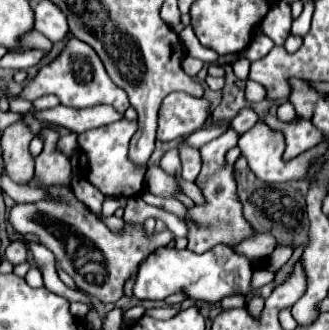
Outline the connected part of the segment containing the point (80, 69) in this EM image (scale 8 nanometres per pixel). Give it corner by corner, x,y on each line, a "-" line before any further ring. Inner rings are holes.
71,37
67,41
65,49
49,65
43,65
39,69
39,73
31,81
27,81
21,91
21,97
27,101
35,101
41,95
57,95
63,105
77,107
77,109
93,107
93,105
101,105
101,103
113,105
117,111
125,111
129,107
127,93
111,81
101,59
93,51
93,47
89,47
87,43
83,43
75,37

